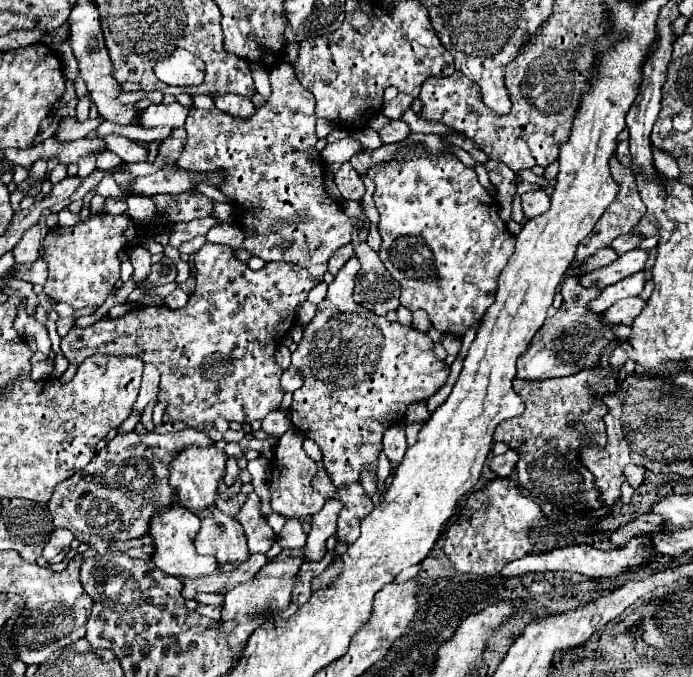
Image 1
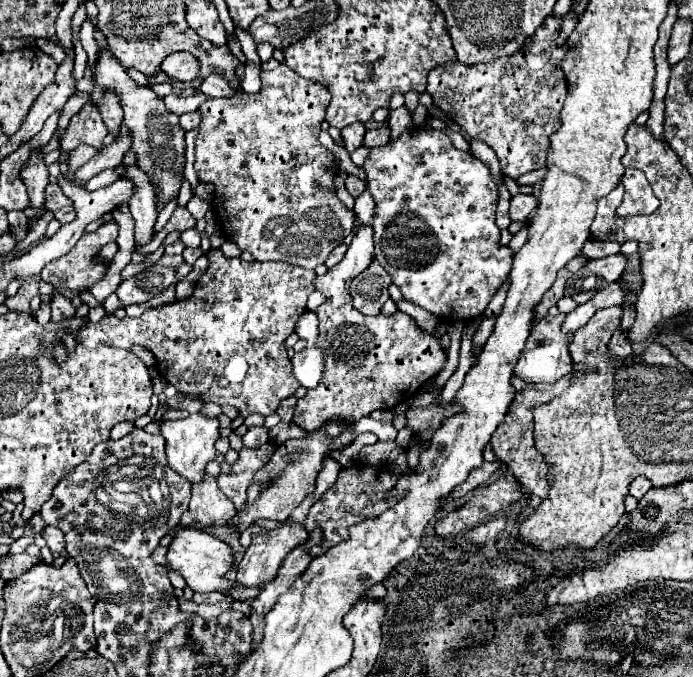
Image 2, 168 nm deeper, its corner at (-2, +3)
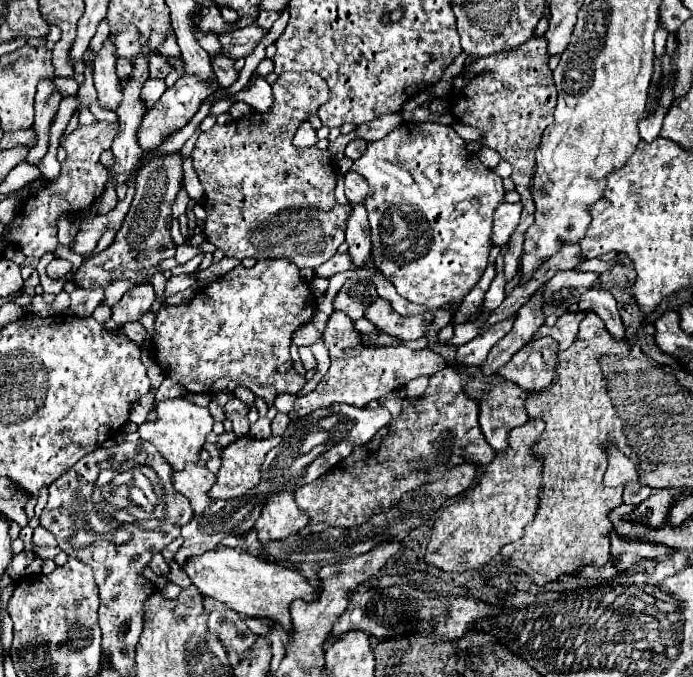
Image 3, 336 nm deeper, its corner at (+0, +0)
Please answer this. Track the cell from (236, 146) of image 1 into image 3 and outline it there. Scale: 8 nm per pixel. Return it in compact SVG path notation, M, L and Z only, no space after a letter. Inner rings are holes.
M288 71L272 83L272 95L274 103L270 111L252 111L250 115L232 119L230 123L216 123L210 131L198 135L192 159L194 169L204 187L204 209L208 213L206 235L208 241L222 249L228 257L284 257L300 269L316 269L318 265L328 261L344 241L350 205L340 205L334 197L338 173L332 163L330 151L322 151L318 147L298 149L292 145L292 139L296 129L304 121L308 121L310 115L316 113L318 107L322 107L322 103L326 103L326 99L330 99L330 91L326 87L326 81L322 81L316 73Z

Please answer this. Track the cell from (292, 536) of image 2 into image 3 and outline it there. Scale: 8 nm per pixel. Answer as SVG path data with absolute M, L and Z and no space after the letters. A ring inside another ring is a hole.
M292 493L274 495L268 501L270 503L266 503L260 519L254 525L260 543L284 541L306 527L308 517L298 509Z

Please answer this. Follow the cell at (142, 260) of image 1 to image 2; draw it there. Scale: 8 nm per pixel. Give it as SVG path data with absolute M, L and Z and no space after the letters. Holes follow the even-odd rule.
M126 166L122 176L132 180L134 184L134 192L128 200L128 206L136 222L136 244L148 244L154 236L154 224L156 224L154 190L148 182L148 176L144 176L144 172L140 172L138 166Z

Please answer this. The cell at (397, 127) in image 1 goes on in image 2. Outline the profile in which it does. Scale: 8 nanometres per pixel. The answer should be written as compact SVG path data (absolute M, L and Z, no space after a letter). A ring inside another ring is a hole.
M382 126L382 128L378 128L378 130L368 130L368 132L364 134L362 146L370 146L370 148L374 148L374 146L384 146L384 144L388 144L388 140L390 140L390 130L388 130L386 126Z

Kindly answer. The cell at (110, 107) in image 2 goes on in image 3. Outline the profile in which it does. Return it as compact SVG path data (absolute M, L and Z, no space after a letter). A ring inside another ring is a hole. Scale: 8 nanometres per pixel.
M104 41L102 51L96 55L94 85L98 91L100 107L106 111L116 111L118 103L122 101L122 85L116 75L116 55L110 41Z

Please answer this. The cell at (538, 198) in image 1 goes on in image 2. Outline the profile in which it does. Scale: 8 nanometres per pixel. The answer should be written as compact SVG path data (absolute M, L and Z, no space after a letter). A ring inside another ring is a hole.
M526 194L512 196L512 200L510 200L510 212L508 212L510 220L512 222L524 222L532 214L532 210L536 208L536 204L538 204L538 200L532 194L530 196L526 196Z

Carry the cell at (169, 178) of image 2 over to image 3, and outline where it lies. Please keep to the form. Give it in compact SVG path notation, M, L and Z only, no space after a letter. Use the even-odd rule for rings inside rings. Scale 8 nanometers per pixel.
M158 149L148 151L146 159L142 161L140 169L136 171L134 181L136 181L134 201L130 205L128 215L124 217L120 231L116 233L114 243L106 251L98 253L90 259L84 259L84 263L74 273L76 283L84 289L96 289L116 277L134 279L140 273L146 273L146 277L138 283L146 283L156 273L152 269L152 265L156 265L160 259L174 255L176 247L170 237L170 221L172 221L170 207L172 207L178 191L182 189L182 155L180 155L180 151L174 151L174 153L158 153Z

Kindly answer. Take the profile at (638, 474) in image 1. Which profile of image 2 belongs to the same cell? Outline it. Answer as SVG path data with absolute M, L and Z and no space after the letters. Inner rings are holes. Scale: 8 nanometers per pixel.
M640 476L640 478L636 478L636 484L630 484L630 494L640 500L650 488L652 488L652 482L646 480L644 476Z

